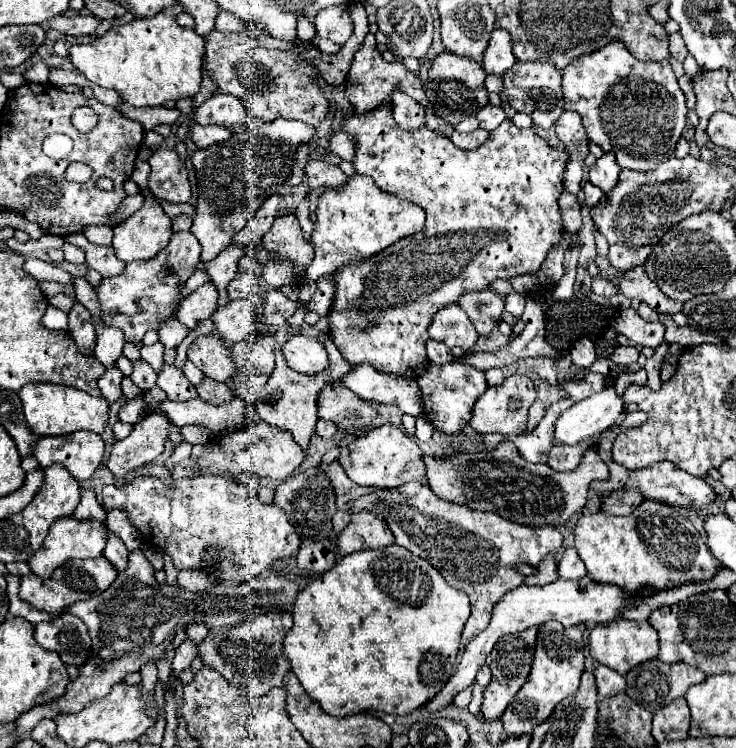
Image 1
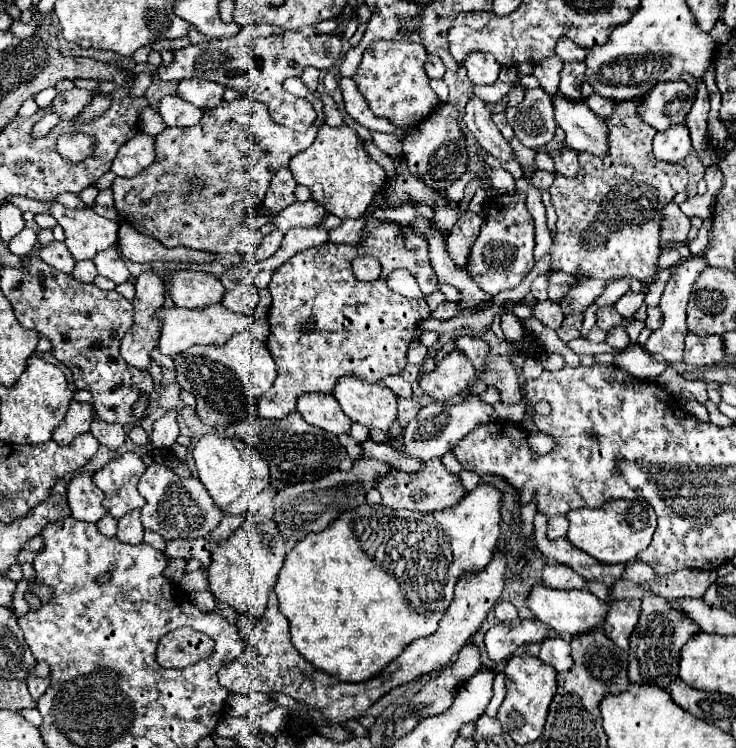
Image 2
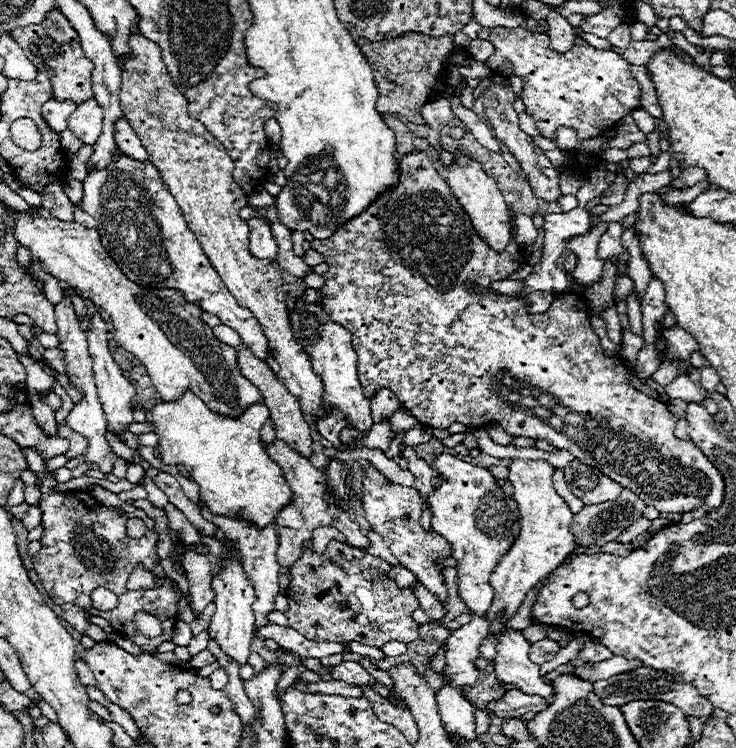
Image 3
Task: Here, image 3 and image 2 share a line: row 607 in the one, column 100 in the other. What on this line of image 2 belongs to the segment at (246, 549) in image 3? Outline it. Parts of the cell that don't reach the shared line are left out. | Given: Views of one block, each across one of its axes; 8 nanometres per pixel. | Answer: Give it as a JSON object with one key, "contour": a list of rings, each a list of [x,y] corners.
{"contour":[[[116,242],[112,248],[108,248],[108,250],[100,252],[100,254],[96,254],[94,264],[96,264],[98,274],[106,276],[108,280],[112,280],[112,282],[116,282],[116,284],[122,284],[122,282],[130,280],[130,272],[128,272],[128,268],[126,268],[126,264],[124,264],[124,260],[122,260],[122,256],[120,256],[118,242]]]}

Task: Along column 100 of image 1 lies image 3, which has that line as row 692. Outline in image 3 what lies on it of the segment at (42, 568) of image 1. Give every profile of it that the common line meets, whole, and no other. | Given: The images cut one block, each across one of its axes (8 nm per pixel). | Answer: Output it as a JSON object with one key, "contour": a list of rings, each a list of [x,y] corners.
{"contour":[[[502,612],[498,616],[500,618],[490,624],[490,634],[498,636],[494,658],[496,678],[506,684],[514,684],[524,694],[540,694],[542,698],[548,698],[548,704],[552,704],[556,696],[554,688],[542,682],[538,664],[530,662],[528,658],[532,644],[522,636],[520,630],[506,626]]]}

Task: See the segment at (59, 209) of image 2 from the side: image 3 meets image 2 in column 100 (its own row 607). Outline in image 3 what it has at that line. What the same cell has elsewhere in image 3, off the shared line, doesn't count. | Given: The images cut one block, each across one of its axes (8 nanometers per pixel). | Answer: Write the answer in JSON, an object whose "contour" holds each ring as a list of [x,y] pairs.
{"contour":[[[222,548],[226,562],[222,562],[224,570],[212,578],[212,590],[216,594],[214,604],[216,612],[210,622],[210,638],[214,638],[220,646],[220,650],[238,666],[248,664],[250,656],[250,644],[252,644],[252,634],[256,630],[254,626],[254,612],[252,612],[252,602],[254,602],[254,588],[250,580],[246,578],[242,566],[236,560],[228,558],[228,548]]]}

